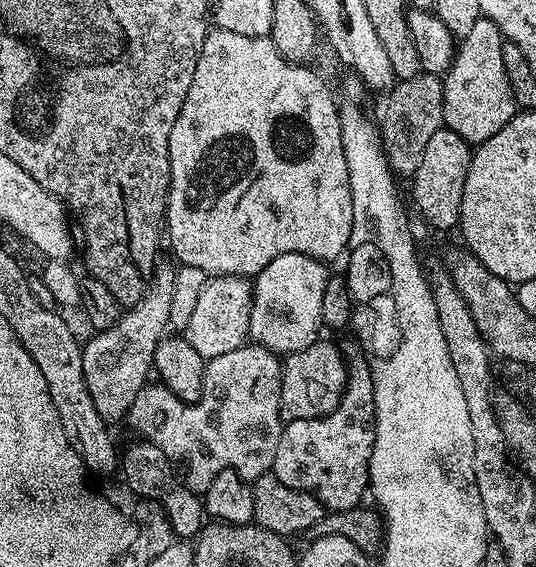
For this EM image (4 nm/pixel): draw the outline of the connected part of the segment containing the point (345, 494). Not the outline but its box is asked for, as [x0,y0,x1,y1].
[271,395,375,510]

